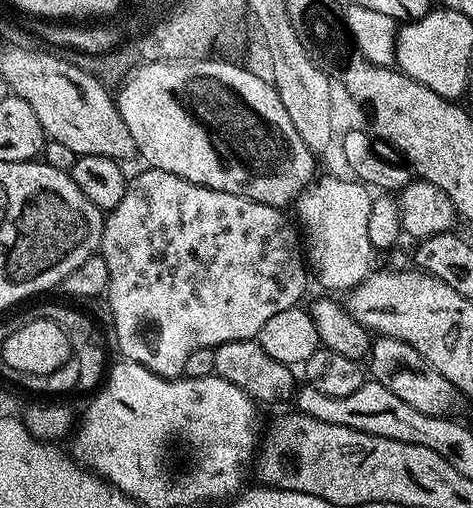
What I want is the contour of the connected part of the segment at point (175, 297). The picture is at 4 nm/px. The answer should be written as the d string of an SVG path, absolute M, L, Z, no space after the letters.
M151 167L141 168L141 173L129 180L118 207L107 210L104 219L104 234L100 240L99 256L106 259L106 267L110 270L110 283L106 300L112 312L112 321L116 324L116 345L120 348L119 356L126 361L142 363L159 377L179 377L186 367L186 359L199 349L215 349L222 343L250 341L259 338L262 326L278 311L295 309L304 297L304 288L310 283L310 270L306 264L305 250L302 248L302 237L297 226L288 222L283 208L266 203L258 203L242 195L230 195L230 191L214 191L210 187L202 187L190 183L186 179L178 179L178 175L170 175L170 171L162 171Z

